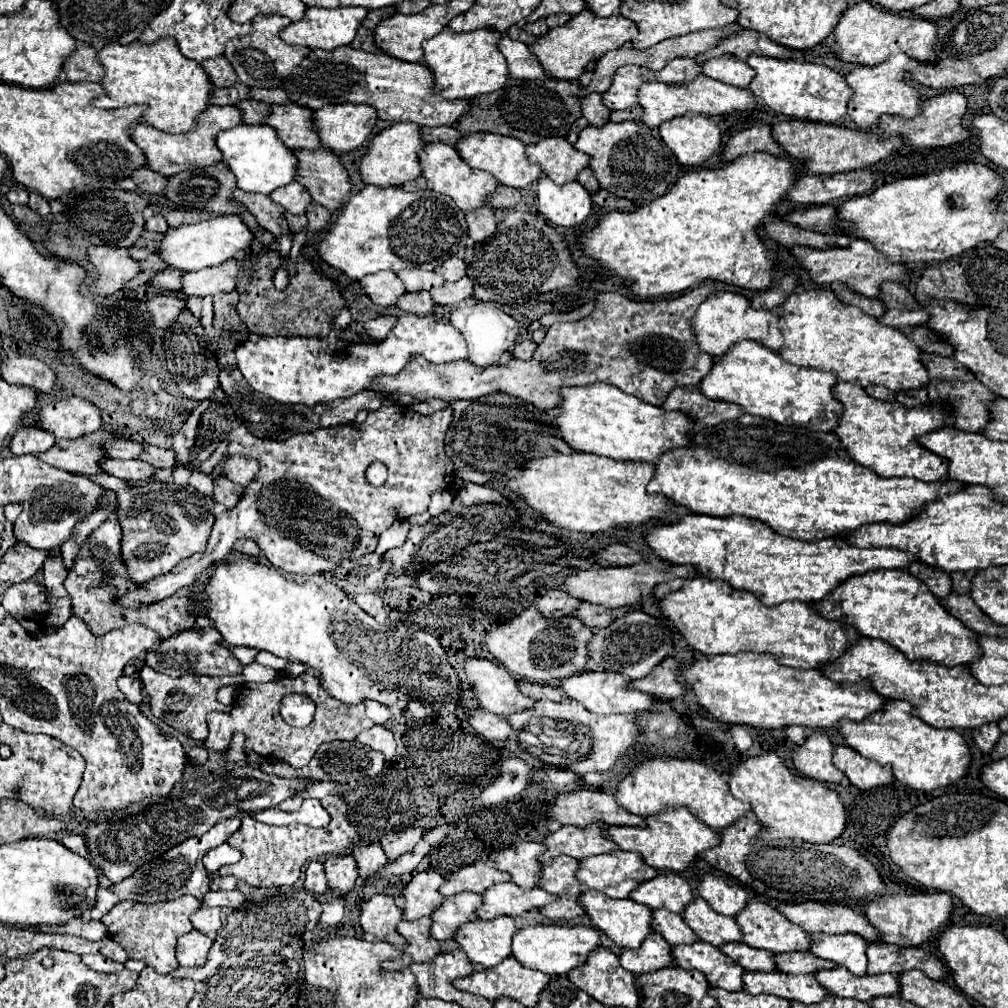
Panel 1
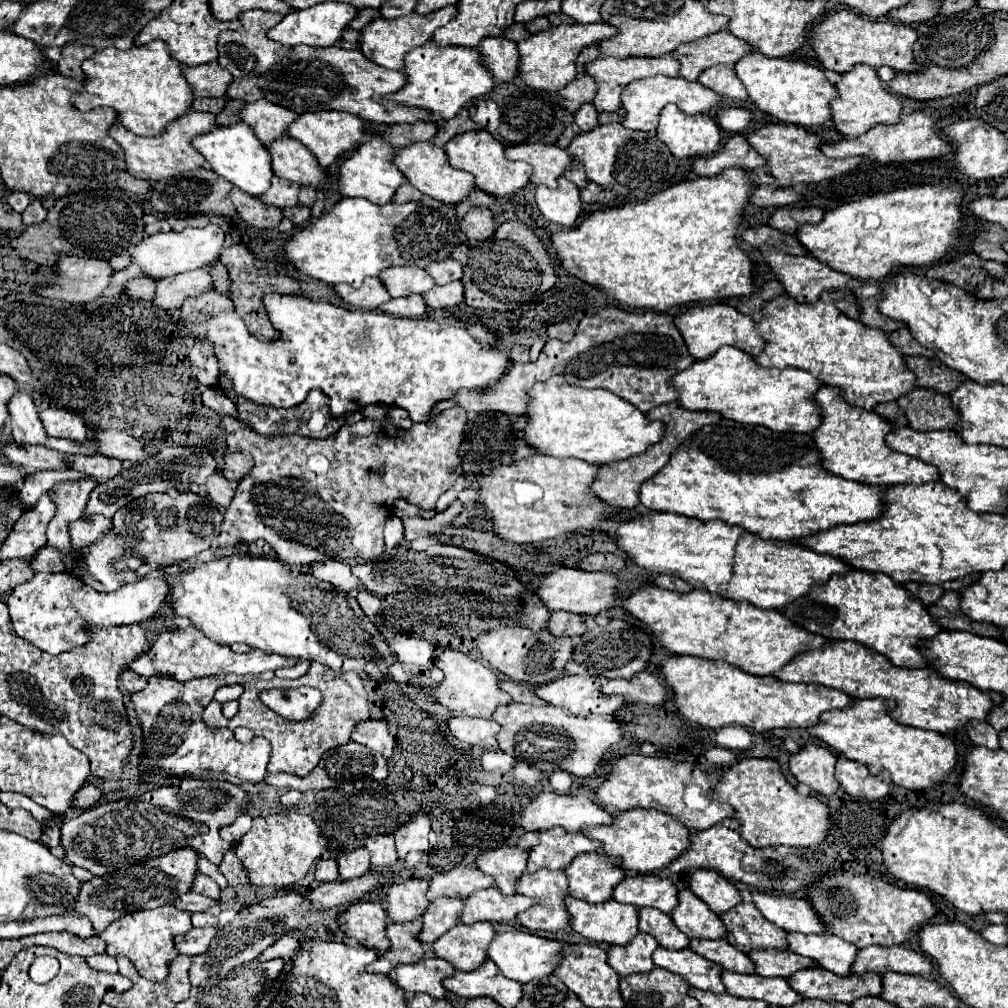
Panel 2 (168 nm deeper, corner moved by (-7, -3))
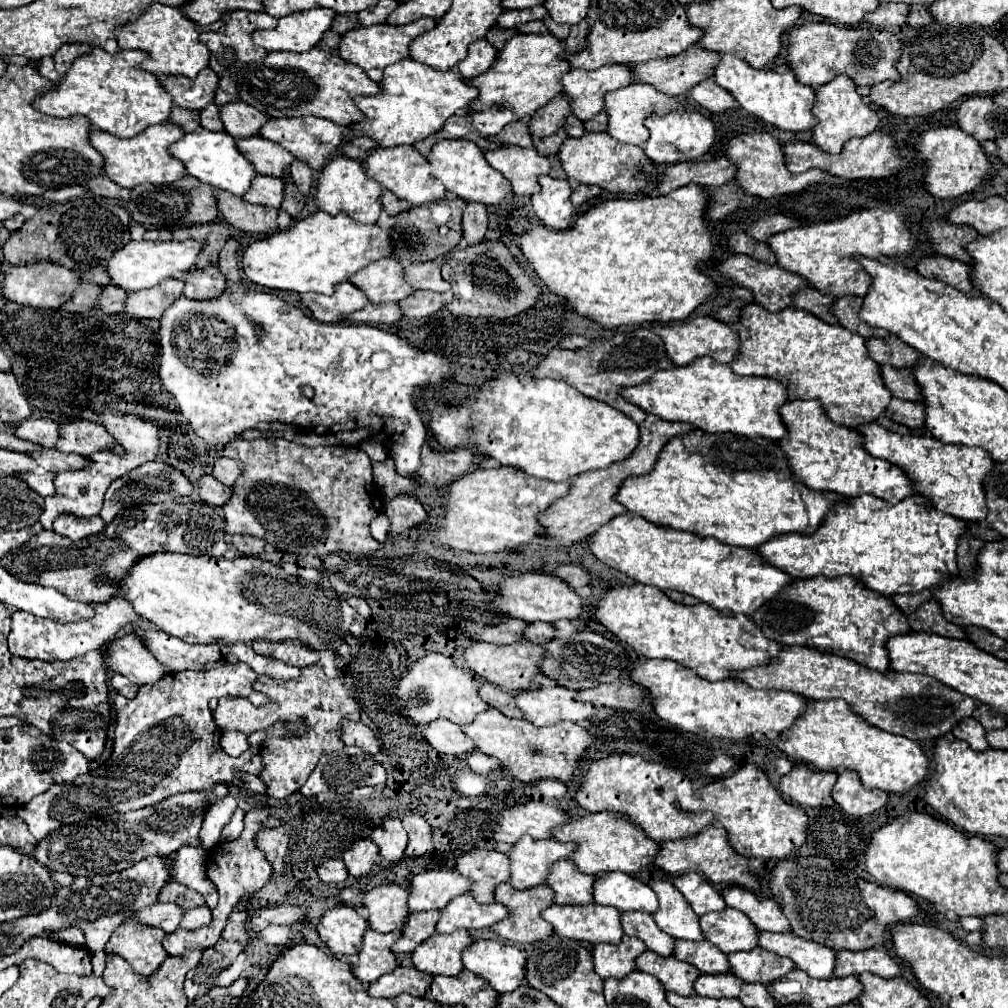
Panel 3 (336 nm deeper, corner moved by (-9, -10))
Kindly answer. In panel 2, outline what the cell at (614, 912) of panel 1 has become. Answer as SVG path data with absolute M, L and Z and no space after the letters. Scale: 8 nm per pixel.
M574 897L566 899L566 907L572 915L572 929L584 935L586 939L594 943L608 943L608 945L624 945L638 935L638 907L616 903L616 901L606 901L606 903L588 903L580 901Z

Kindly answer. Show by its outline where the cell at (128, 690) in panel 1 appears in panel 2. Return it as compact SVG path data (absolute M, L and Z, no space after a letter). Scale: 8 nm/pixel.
M126 669L122 673L122 685L130 691L130 693L136 693L140 689L144 689L148 685L148 679L144 679L142 675L136 675L132 669Z

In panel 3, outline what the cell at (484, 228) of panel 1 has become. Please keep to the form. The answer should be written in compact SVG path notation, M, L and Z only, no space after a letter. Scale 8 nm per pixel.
M466 204L464 214L462 214L462 232L464 232L464 240L468 244L478 244L482 242L484 234L488 228L488 212L484 204Z

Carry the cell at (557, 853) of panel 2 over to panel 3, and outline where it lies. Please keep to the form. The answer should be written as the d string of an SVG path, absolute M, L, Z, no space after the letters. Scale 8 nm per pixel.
M532 836L520 838L510 850L510 884L516 890L538 886L546 880L548 868L562 858L570 858L574 852L572 842L534 840Z

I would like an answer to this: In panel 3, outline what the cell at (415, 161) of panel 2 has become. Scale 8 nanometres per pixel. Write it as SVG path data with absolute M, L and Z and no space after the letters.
M396 146L396 148L376 148L362 160L362 168L366 170L368 178L374 178L386 190L396 194L398 198L406 200L412 206L422 206L428 202L438 202L446 196L442 182L428 174L426 158L414 150L414 146Z

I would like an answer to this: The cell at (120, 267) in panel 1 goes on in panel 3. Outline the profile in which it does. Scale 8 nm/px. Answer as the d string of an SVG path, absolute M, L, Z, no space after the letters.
M40 260L40 262L8 268L4 274L4 280L2 280L2 294L20 306L58 308L60 304L64 304L72 296L72 292L78 284L80 284L80 280L78 280L78 274L74 270Z

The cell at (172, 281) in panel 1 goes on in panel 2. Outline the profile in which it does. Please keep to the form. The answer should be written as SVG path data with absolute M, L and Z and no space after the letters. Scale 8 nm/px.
M138 277L134 281L128 283L126 287L126 293L132 295L132 297L138 297L138 299L146 299L146 301L152 301L152 295L156 291L156 279L146 279L146 277Z

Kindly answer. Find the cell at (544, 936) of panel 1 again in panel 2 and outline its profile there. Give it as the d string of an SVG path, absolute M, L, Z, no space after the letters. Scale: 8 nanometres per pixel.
M514 929L508 933L498 933L494 937L488 949L488 959L492 959L506 977L528 983L532 979L542 979L544 975L552 975L552 971L556 971L556 967L562 963L562 953L564 953L564 943Z

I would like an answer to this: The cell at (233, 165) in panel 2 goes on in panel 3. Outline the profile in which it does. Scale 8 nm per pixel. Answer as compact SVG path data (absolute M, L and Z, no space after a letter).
M198 128L196 132L184 134L178 142L170 144L168 152L184 164L184 168L190 176L194 176L200 182L210 184L214 188L228 190L236 196L242 196L250 188L252 178L256 176L254 166L250 162L246 162L246 158L238 152L234 138L228 132L210 132L210 130Z

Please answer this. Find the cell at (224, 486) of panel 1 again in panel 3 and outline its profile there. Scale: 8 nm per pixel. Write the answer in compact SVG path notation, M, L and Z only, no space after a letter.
M216 480L198 482L198 494L200 494L202 502L206 502L210 506L222 506L230 498L232 488L222 486L222 482L216 482Z

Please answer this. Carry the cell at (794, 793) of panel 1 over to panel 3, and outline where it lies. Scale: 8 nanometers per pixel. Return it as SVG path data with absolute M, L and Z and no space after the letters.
M744 764L732 776L706 784L700 790L700 802L704 810L714 814L714 822L726 830L730 846L746 858L782 860L806 842L808 816L800 806L786 804L768 782L768 776L754 764Z

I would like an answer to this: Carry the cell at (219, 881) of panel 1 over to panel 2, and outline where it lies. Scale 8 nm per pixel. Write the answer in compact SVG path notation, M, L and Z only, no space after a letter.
M196 875L192 891L206 895L206 897L212 897L212 899L220 899L220 895L222 895L222 889L218 887L218 883L214 879L210 879L208 875Z

